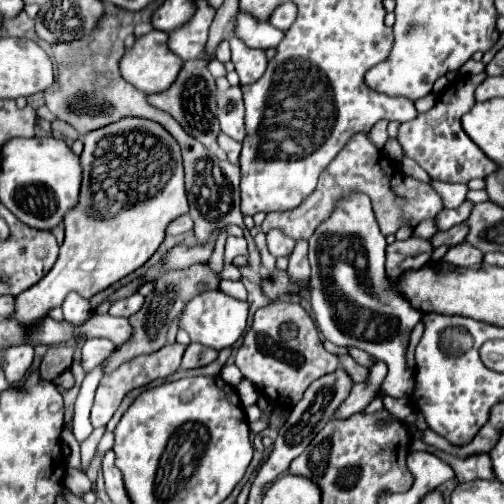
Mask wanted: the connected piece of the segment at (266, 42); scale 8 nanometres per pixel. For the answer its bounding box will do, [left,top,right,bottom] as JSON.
[232,10,284,50]

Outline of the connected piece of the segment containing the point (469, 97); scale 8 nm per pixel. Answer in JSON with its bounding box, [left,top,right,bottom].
[398,72,498,182]

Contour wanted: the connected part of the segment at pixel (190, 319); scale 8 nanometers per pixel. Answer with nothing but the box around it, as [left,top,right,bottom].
[180,290,248,350]

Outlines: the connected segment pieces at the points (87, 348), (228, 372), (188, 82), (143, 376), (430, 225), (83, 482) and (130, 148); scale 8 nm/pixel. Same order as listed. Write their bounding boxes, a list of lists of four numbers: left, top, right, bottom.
[[82,338,114,372],[220,364,242,386],[148,60,220,146],[90,344,184,428],[414,218,436,238],[66,468,92,496],[10,118,188,328]]

